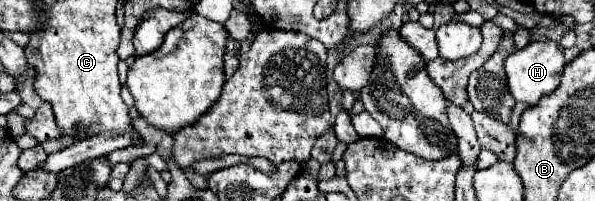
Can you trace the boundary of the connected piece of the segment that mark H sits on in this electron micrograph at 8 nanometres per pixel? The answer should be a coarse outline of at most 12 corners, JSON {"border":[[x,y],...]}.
{"border":[[534,40],[504,62],[516,102],[538,104],[562,78],[564,56]]}

